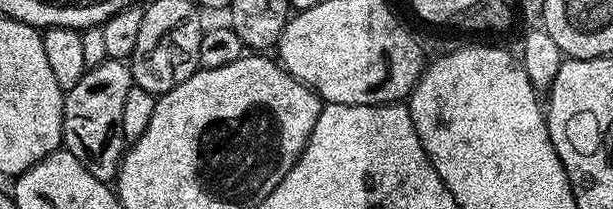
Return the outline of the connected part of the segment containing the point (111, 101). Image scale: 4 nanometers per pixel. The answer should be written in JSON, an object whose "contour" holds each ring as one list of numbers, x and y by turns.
{"contour":[[106,59,94,69,86,69,83,79,65,93,63,145,95,179,109,183,121,169,127,142,123,135,123,103,127,91,135,88,133,70,125,61]]}

